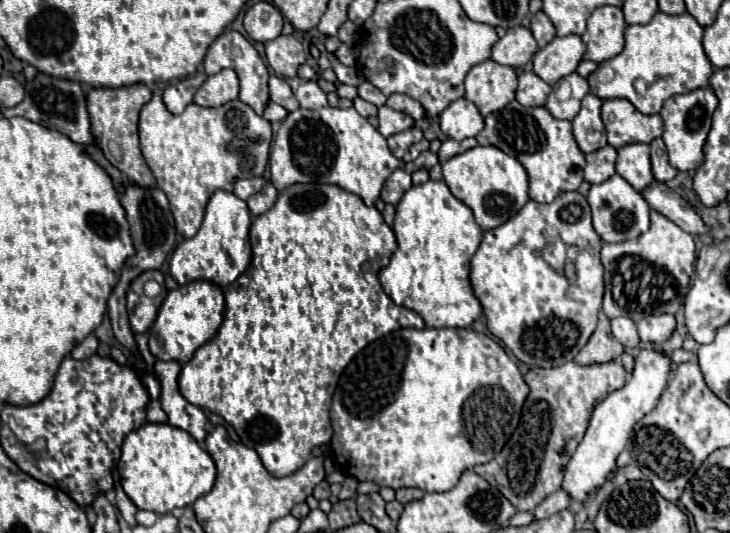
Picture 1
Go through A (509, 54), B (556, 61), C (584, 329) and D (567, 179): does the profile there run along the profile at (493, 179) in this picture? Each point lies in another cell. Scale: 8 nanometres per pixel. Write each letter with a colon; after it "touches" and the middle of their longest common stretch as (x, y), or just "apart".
A: apart
B: apart
C: touches (508, 218)
D: touches (517, 160)

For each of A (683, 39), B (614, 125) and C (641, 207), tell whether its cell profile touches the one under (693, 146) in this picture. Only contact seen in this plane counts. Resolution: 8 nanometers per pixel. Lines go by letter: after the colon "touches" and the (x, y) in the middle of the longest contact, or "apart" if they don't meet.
A: touches (681, 93)
B: touches (662, 124)
C: apart

